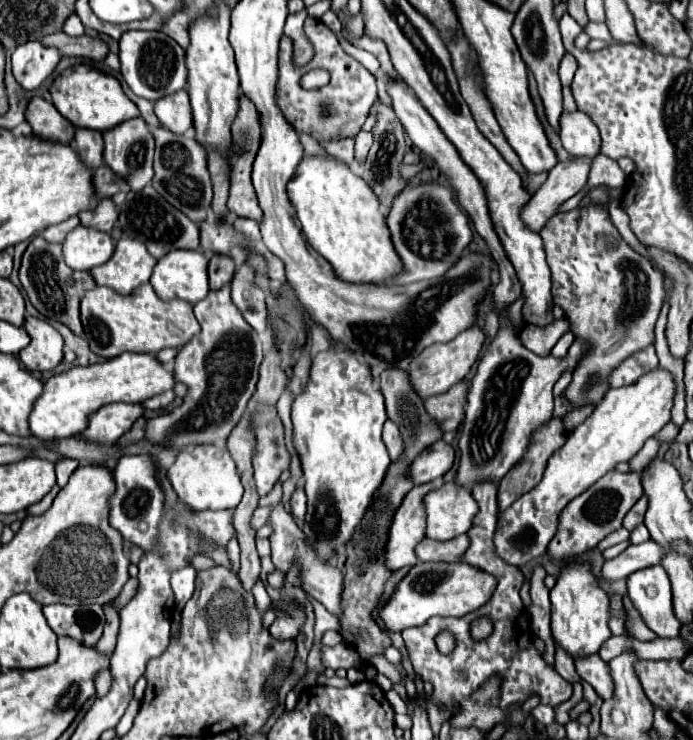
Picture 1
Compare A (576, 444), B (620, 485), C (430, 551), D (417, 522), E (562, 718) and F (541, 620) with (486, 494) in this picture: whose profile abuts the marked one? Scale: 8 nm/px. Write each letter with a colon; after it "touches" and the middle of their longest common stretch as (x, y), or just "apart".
A: touches (494, 546)
B: apart
C: touches (468, 546)
D: apart
E: touches (569, 698)
F: touches (530, 622)

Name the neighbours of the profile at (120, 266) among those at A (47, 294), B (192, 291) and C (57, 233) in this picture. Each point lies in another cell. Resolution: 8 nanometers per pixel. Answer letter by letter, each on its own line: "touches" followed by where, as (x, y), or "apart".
A: touches (93, 277)
B: touches (152, 271)
C: apart

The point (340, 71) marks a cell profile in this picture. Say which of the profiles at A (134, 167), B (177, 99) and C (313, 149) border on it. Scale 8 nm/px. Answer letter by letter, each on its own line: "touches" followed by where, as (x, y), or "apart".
A: apart
B: apart
C: touches (310, 135)

